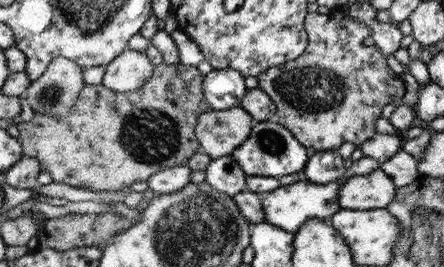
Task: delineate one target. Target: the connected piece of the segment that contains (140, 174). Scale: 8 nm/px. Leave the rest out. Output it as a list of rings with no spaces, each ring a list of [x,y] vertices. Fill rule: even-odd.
[[[181,62],[155,66],[155,72],[148,82],[131,92],[120,93],[103,83],[86,84],[68,113],[55,117],[34,112],[31,120],[16,122],[23,154],[25,157],[36,158],[41,171],[49,172],[53,182],[84,188],[85,191],[119,192],[135,182],[149,180],[150,176],[164,168],[185,165],[200,150],[196,125],[200,114],[212,109],[204,96],[203,84],[203,73],[196,66],[188,67]]]

